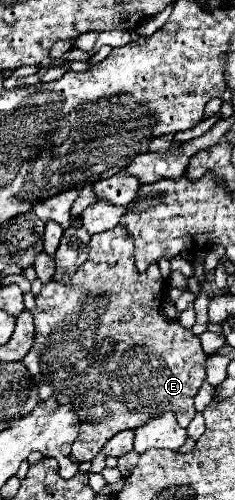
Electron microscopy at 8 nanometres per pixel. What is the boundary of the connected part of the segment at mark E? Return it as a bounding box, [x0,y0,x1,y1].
[23,225,207,463]

